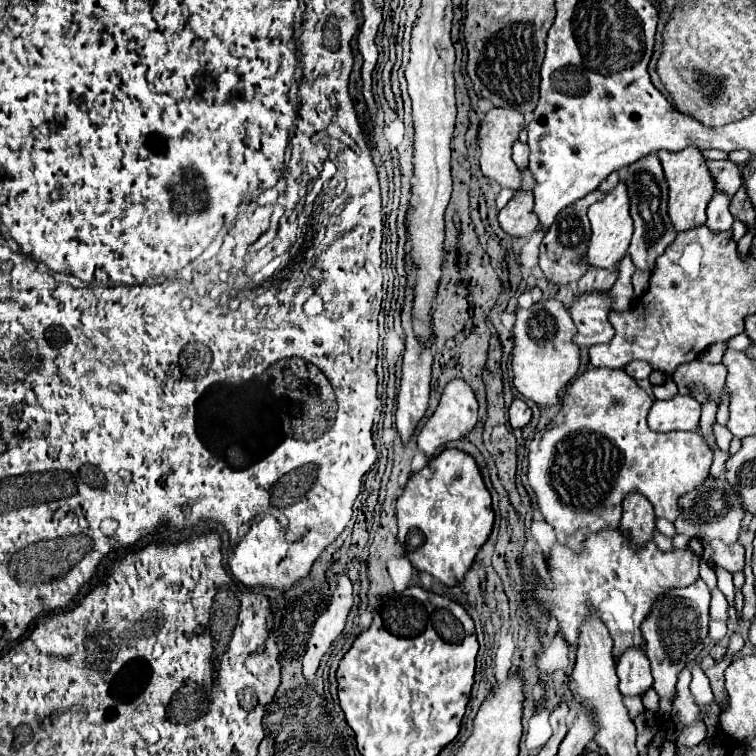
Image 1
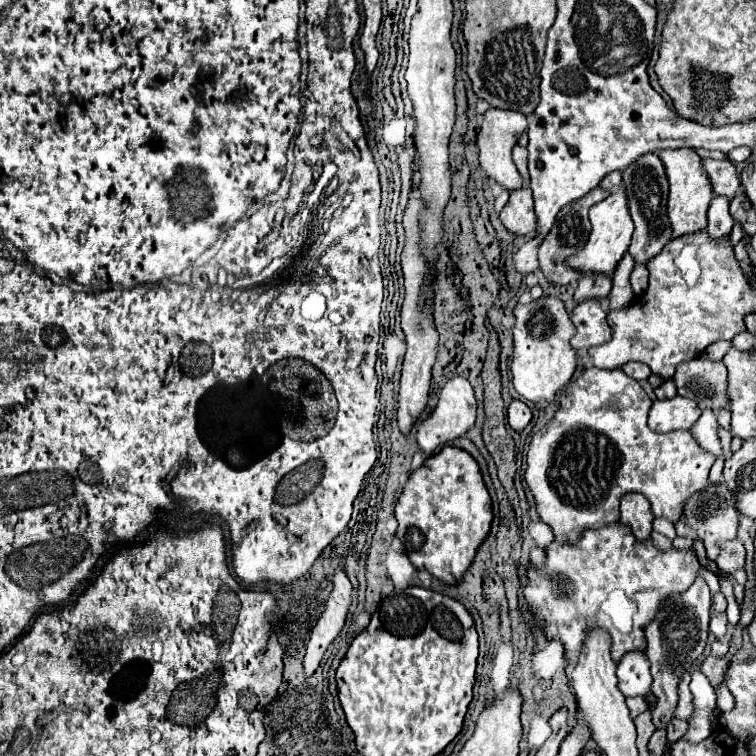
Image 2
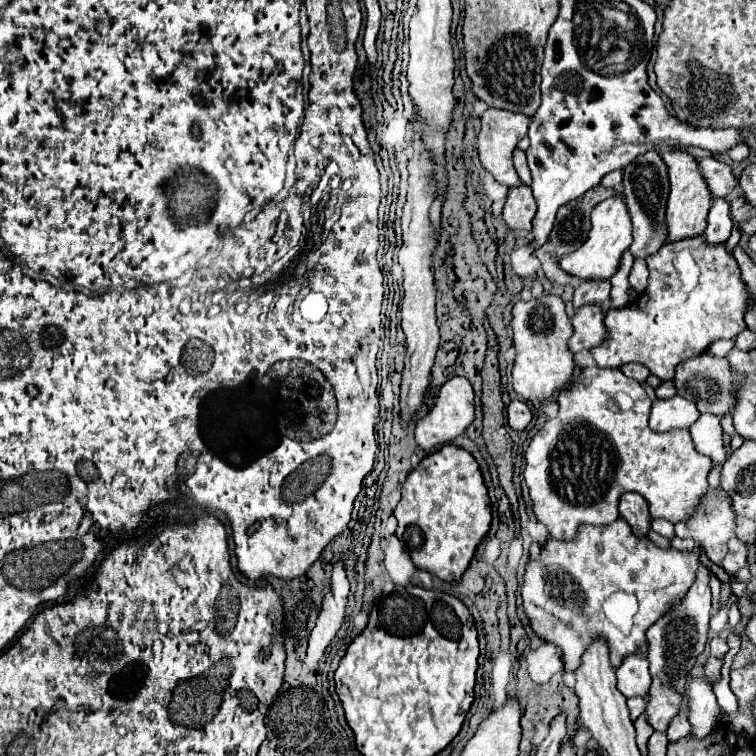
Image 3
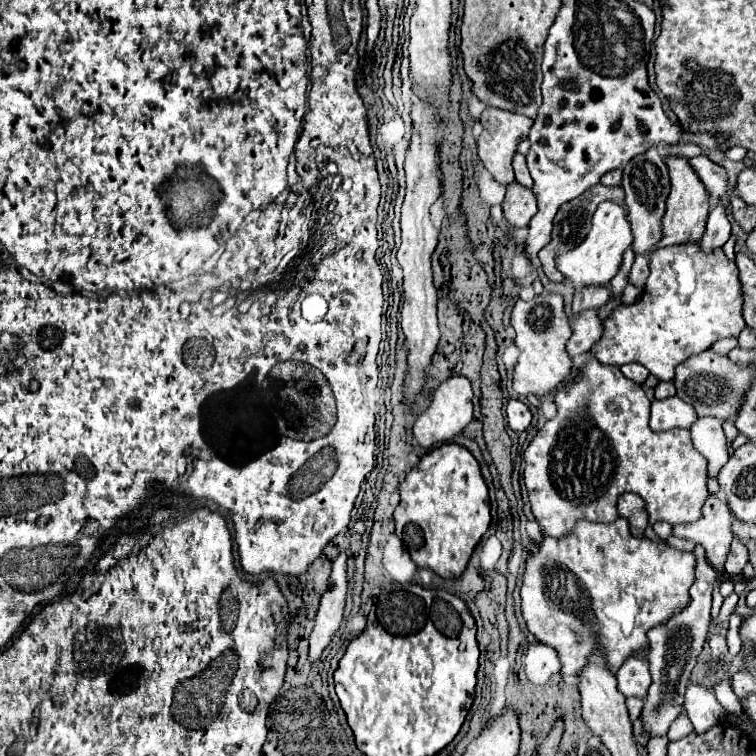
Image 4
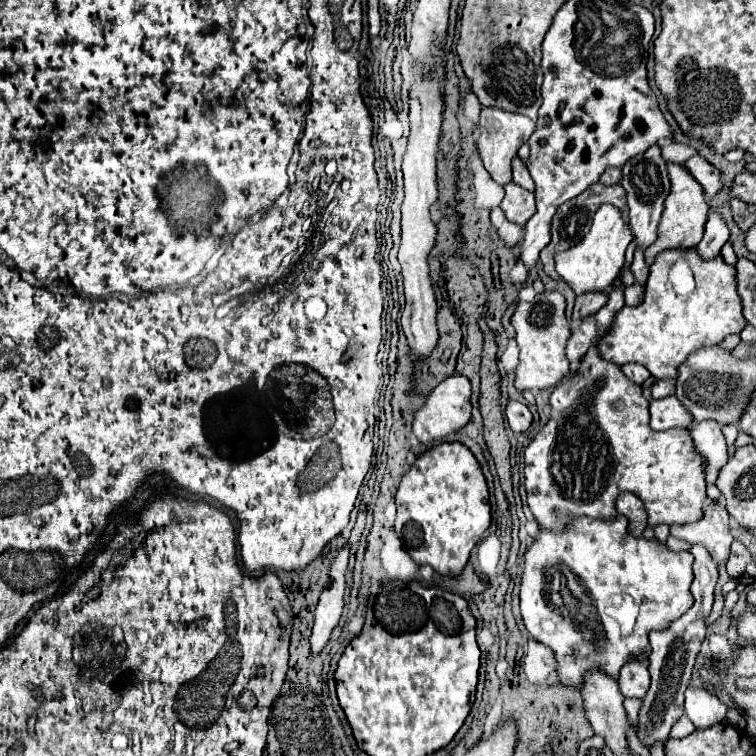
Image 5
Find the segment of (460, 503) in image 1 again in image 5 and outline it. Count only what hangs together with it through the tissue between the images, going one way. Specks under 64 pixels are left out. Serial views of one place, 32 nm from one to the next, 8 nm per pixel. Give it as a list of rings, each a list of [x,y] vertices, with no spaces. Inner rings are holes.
[[[444,442],[422,456],[404,474],[396,492],[396,534],[412,560],[432,566],[442,576],[458,576],[470,550],[490,528],[488,486],[474,454],[460,442]]]

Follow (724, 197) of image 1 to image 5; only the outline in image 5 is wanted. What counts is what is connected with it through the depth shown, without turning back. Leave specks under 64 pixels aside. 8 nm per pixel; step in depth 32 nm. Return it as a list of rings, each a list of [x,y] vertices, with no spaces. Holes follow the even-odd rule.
[[[712,210],[708,214],[708,222],[706,222],[706,232],[704,238],[698,244],[698,252],[710,260],[712,256],[716,256],[716,252],[722,250],[722,246],[728,242],[730,238],[730,228],[726,224],[726,220],[720,216],[718,210]]]

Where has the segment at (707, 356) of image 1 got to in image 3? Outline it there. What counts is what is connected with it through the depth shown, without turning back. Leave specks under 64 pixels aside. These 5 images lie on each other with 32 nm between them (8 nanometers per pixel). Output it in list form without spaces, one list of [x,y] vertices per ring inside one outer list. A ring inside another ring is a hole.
[[[720,339],[711,344],[707,352],[711,355],[722,358],[725,357],[726,354],[734,347],[735,342],[732,339]]]

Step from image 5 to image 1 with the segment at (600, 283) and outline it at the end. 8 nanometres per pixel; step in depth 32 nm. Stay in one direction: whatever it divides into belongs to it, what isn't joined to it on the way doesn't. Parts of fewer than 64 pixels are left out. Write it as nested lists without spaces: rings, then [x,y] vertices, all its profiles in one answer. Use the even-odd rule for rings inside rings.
[[[620,178],[620,182],[616,184],[614,190],[610,190],[602,202],[596,202],[588,208],[588,218],[590,224],[594,224],[592,230],[592,238],[588,244],[588,254],[586,254],[586,262],[590,266],[598,266],[598,268],[614,268],[618,264],[618,260],[626,254],[630,238],[632,238],[632,218],[630,218],[630,198],[628,198],[628,190],[624,184],[624,178]]]

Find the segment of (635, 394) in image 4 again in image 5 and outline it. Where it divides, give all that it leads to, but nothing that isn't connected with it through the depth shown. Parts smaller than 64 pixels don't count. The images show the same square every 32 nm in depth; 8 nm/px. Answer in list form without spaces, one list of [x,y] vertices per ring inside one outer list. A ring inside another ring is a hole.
[[[596,346],[586,352],[578,372],[554,388],[550,404],[552,418],[534,436],[524,452],[524,484],[528,492],[528,506],[542,528],[560,532],[574,516],[612,520],[616,516],[616,496],[622,492],[632,492],[642,498],[650,526],[688,524],[700,520],[708,498],[706,476],[704,460],[694,450],[690,432],[686,432],[686,428],[654,432],[648,426],[648,400],[644,398],[642,388],[628,380],[620,366],[600,360],[600,356],[596,356]]]

